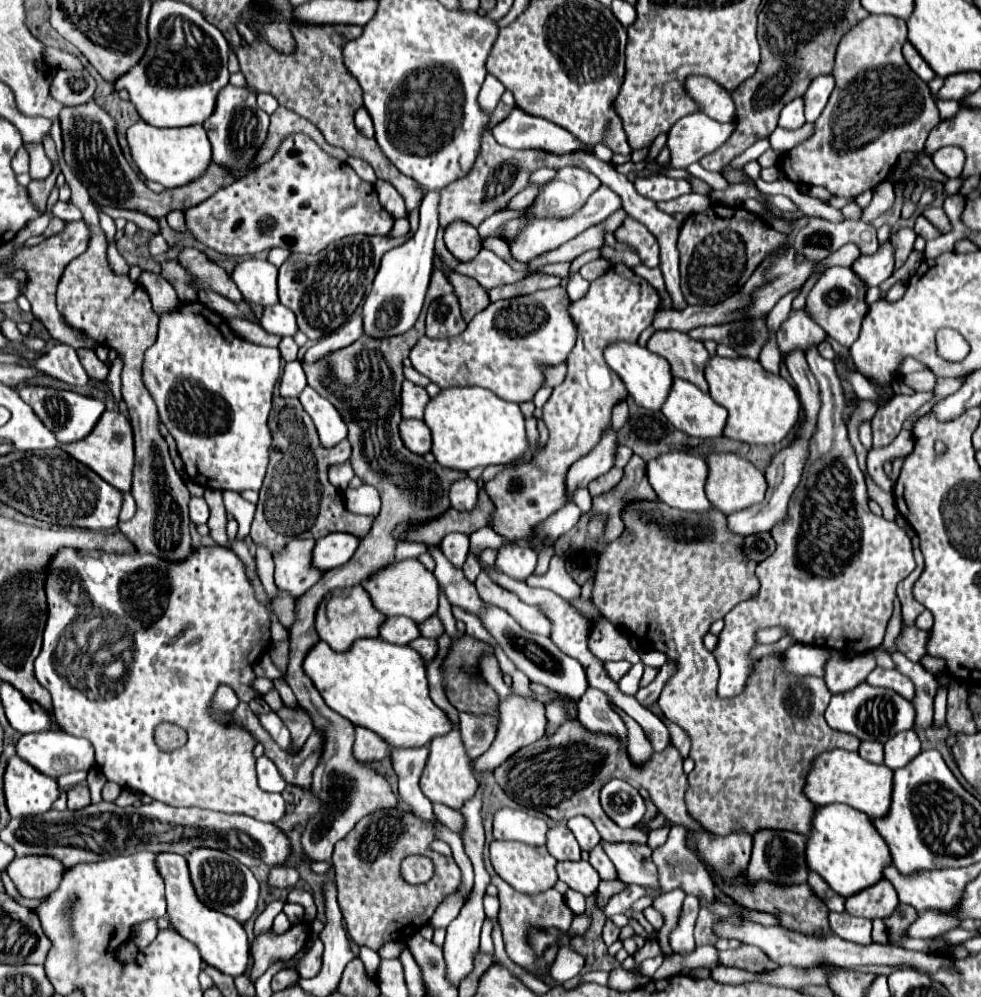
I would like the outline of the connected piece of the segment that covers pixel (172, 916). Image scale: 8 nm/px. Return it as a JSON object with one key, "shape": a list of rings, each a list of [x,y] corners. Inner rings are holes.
{"shape":[[[160,853],[156,857],[156,867],[164,879],[164,885],[166,885],[166,905],[168,905],[166,915],[170,919],[172,929],[198,947],[202,961],[206,965],[216,967],[218,971],[222,971],[230,977],[242,975],[248,967],[248,951],[250,951],[244,927],[240,923],[236,923],[232,917],[206,907],[198,899],[192,879],[190,879],[188,863],[184,857],[180,857],[176,853]]]}

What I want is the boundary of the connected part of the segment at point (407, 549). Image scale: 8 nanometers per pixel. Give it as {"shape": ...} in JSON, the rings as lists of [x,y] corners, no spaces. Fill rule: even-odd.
{"shape":[[[402,543],[396,548],[395,559],[402,561],[402,559],[408,559],[408,557],[418,557],[426,549],[428,549],[426,543]]]}

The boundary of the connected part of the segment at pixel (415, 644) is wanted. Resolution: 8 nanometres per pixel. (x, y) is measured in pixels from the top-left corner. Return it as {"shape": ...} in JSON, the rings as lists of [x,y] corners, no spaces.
{"shape":[[[418,637],[414,641],[410,641],[410,647],[414,651],[420,653],[420,657],[428,663],[432,661],[432,657],[436,657],[436,639],[426,639],[426,637]]]}

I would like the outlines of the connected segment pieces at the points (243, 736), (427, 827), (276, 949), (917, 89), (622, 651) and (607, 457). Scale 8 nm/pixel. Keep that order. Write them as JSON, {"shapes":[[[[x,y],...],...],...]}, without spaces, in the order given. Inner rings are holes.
{"shapes":[[[[218,545],[200,547],[182,563],[168,563],[142,553],[124,557],[118,553],[76,553],[62,549],[52,559],[46,597],[50,621],[44,629],[42,651],[34,661],[36,681],[52,695],[60,729],[84,737],[94,745],[96,765],[108,781],[172,807],[204,807],[256,817],[264,823],[280,821],[286,809],[282,795],[266,793],[258,787],[254,757],[258,741],[232,715],[216,719],[210,711],[214,693],[222,683],[232,685],[244,701],[256,697],[250,687],[256,677],[252,665],[272,644],[268,609],[256,601],[244,565],[232,549]],[[66,637],[74,639],[76,649],[68,647]],[[164,721],[176,723],[188,733],[184,747],[162,751],[156,745],[154,729]]],[[[396,807],[368,813],[342,841],[336,843],[332,865],[336,871],[340,909],[352,939],[350,947],[355,955],[359,954],[358,945],[376,951],[386,941],[404,941],[406,927],[408,933],[416,933],[424,923],[430,921],[442,899],[458,889],[460,869],[456,861],[432,851],[432,841],[436,841],[436,831],[430,823],[416,817],[406,807]],[[412,853],[432,857],[436,875],[432,881],[428,881],[428,885],[412,887],[406,881],[400,881],[400,861]]],[[[300,923],[292,925],[284,935],[274,935],[272,931],[260,935],[252,943],[252,967],[250,979],[256,981],[274,961],[288,961],[292,959],[308,941],[310,927]]],[[[868,15],[864,21],[860,21],[854,29],[850,29],[850,31],[840,39],[838,51],[836,51],[836,63],[834,63],[834,69],[832,69],[832,77],[836,79],[836,87],[834,87],[834,91],[832,91],[832,95],[830,95],[830,101],[828,101],[826,109],[824,109],[822,115],[816,119],[816,131],[814,131],[814,135],[812,135],[808,141],[796,145],[794,149],[790,149],[790,151],[780,159],[780,169],[786,173],[786,177],[788,177],[790,181],[794,181],[794,183],[798,183],[798,185],[802,183],[802,185],[824,187],[824,189],[828,189],[828,191],[830,191],[832,195],[836,195],[836,197],[852,197],[852,195],[858,195],[858,193],[862,193],[862,191],[866,191],[866,189],[874,189],[876,185],[880,185],[880,183],[892,173],[892,169],[894,169],[894,165],[896,165],[900,153],[906,153],[906,151],[916,153],[916,151],[922,151],[922,149],[924,149],[924,143],[926,143],[926,139],[928,139],[928,133],[930,133],[930,131],[938,125],[938,121],[940,121],[940,113],[938,113],[938,109],[936,109],[936,103],[934,103],[934,97],[932,97],[928,85],[926,85],[926,83],[908,67],[908,63],[904,61],[904,57],[902,57],[902,45],[904,45],[904,43],[906,43],[904,19],[894,17],[894,15]]],[[[576,597],[568,603],[592,621],[592,629],[588,635],[588,649],[600,661],[620,661],[620,659],[630,663],[640,661],[640,655],[630,645],[628,637],[620,635],[620,631],[600,613],[600,609],[592,601],[584,601],[582,597]]],[[[608,427],[602,433],[598,445],[588,455],[584,455],[582,459],[578,459],[570,467],[570,471],[566,475],[566,489],[568,489],[568,493],[572,489],[576,489],[576,485],[588,485],[596,477],[608,473],[614,467],[616,449],[618,449],[616,431],[612,427]]]]}

